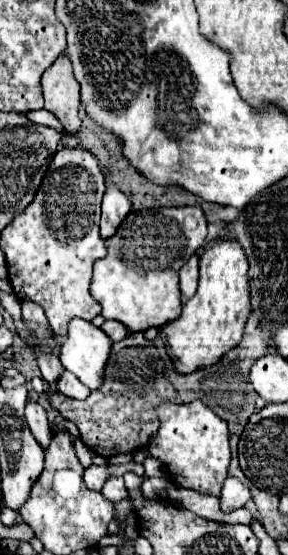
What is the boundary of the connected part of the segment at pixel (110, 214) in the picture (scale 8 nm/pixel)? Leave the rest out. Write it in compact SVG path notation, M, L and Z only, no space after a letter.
M107 183L101 209L101 237L103 239L111 237L129 211L131 211L131 199L115 183Z

